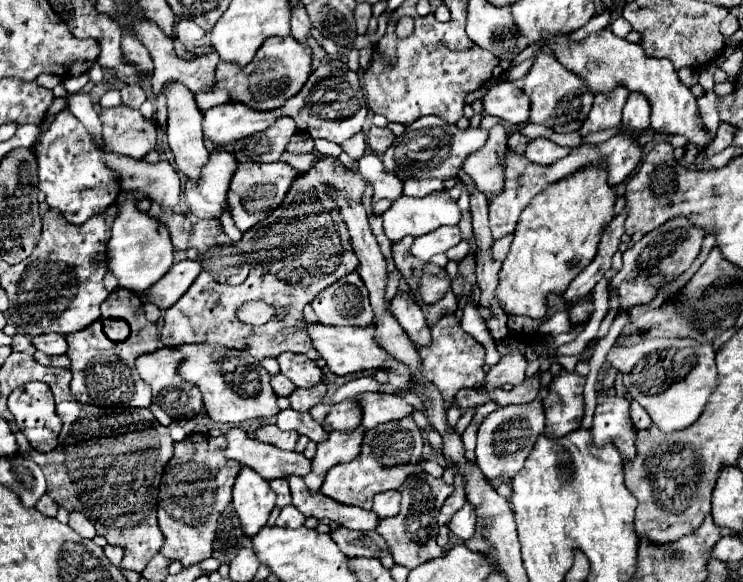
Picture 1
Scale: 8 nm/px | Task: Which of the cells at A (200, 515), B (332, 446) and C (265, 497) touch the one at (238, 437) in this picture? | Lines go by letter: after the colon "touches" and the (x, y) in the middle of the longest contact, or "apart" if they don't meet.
A: touches (226, 455)
B: touches (309, 468)
C: touches (255, 471)

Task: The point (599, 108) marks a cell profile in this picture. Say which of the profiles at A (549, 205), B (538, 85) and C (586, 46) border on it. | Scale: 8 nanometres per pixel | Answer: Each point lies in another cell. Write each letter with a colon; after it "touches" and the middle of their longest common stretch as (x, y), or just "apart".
A: apart
B: touches (587, 114)
C: touches (614, 91)

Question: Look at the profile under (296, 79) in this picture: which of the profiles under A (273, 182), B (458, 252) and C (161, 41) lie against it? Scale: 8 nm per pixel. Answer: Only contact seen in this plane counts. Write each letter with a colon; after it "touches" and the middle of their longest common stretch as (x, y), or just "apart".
A: apart
B: apart
C: touches (214, 74)

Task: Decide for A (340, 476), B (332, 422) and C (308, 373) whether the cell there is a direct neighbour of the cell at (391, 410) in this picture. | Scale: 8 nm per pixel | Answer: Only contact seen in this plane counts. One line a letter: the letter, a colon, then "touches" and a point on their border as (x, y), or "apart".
A: touches (388, 421)
B: touches (360, 410)
C: apart

